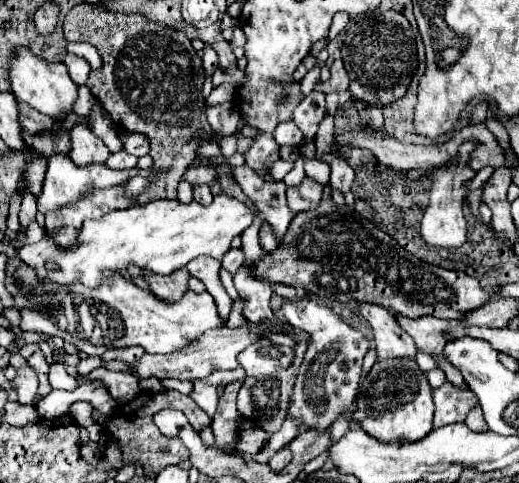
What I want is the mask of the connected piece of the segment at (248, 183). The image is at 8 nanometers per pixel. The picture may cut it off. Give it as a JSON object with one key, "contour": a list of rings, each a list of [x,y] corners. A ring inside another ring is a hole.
{"contour":[[[247,165],[233,167],[233,175],[235,181],[241,185],[243,193],[253,201],[263,219],[273,227],[275,237],[281,241],[293,219],[293,213],[287,207],[285,183],[283,181],[267,183],[259,175],[255,175],[255,171],[251,171],[251,167]]]}

